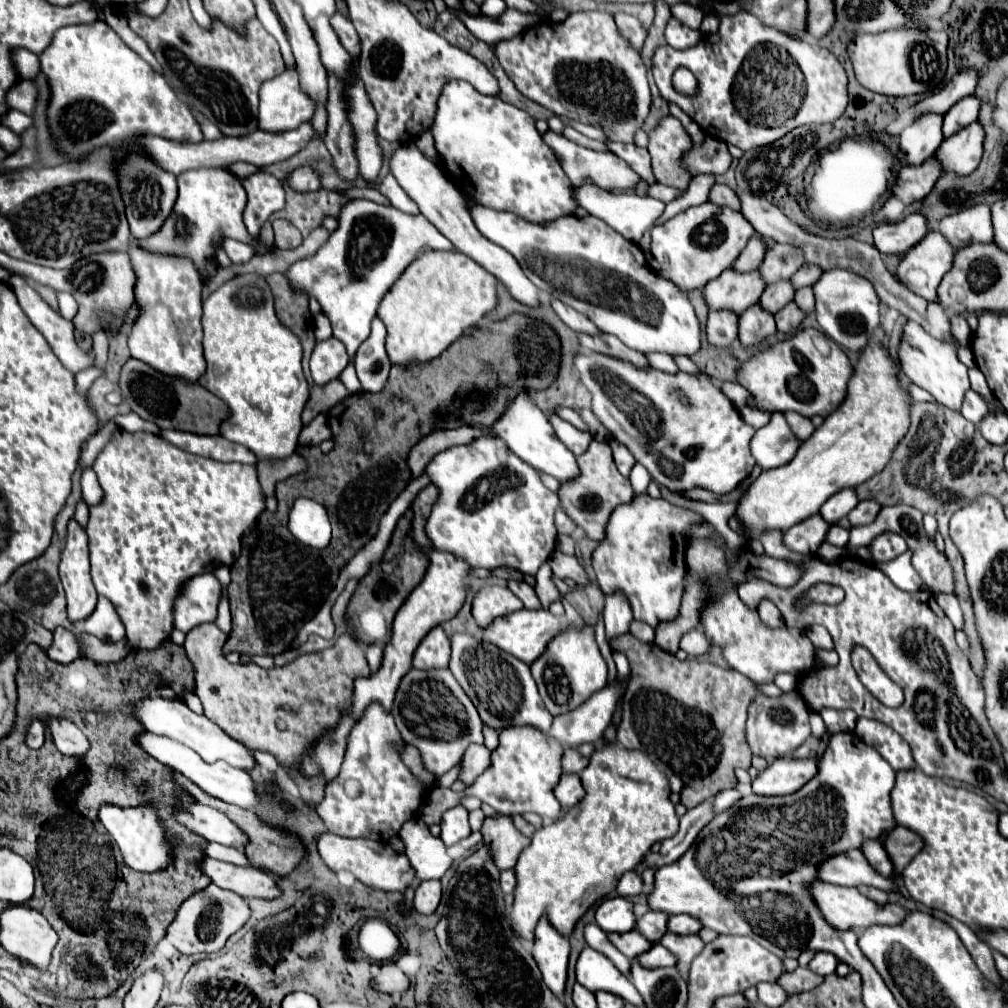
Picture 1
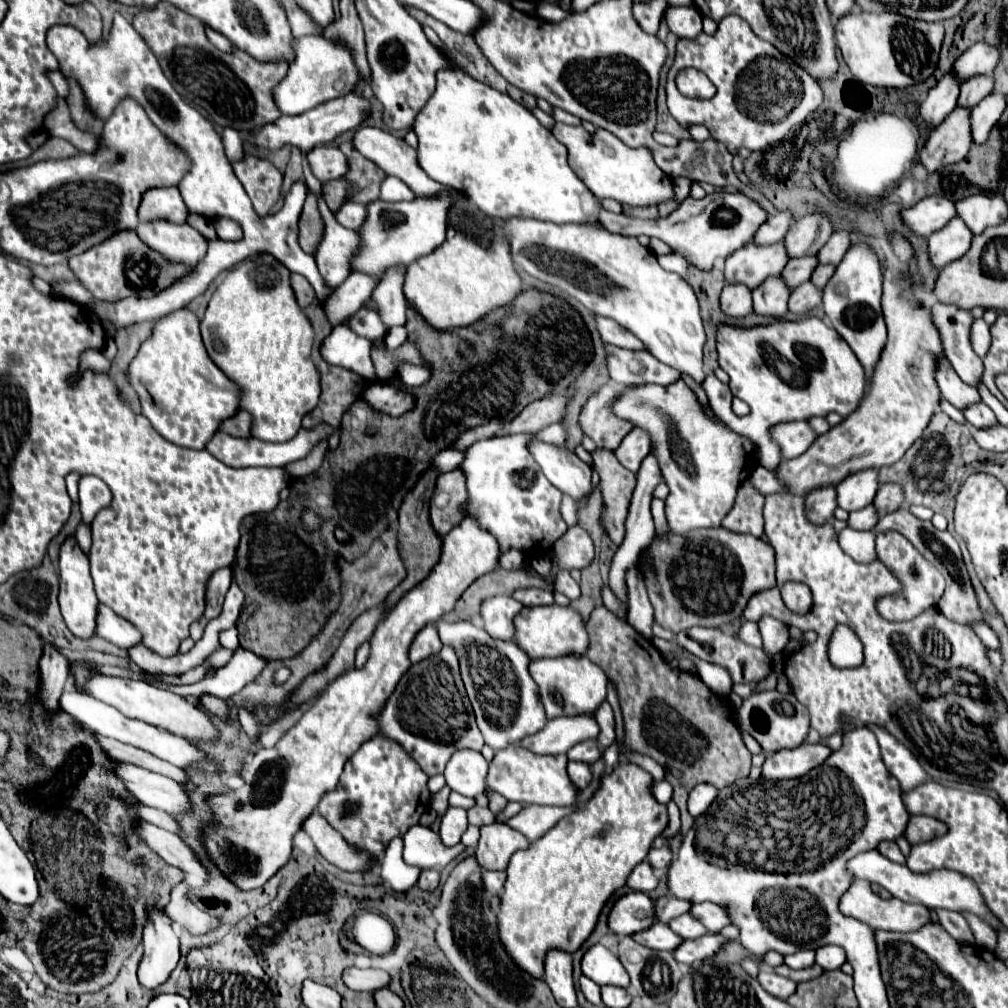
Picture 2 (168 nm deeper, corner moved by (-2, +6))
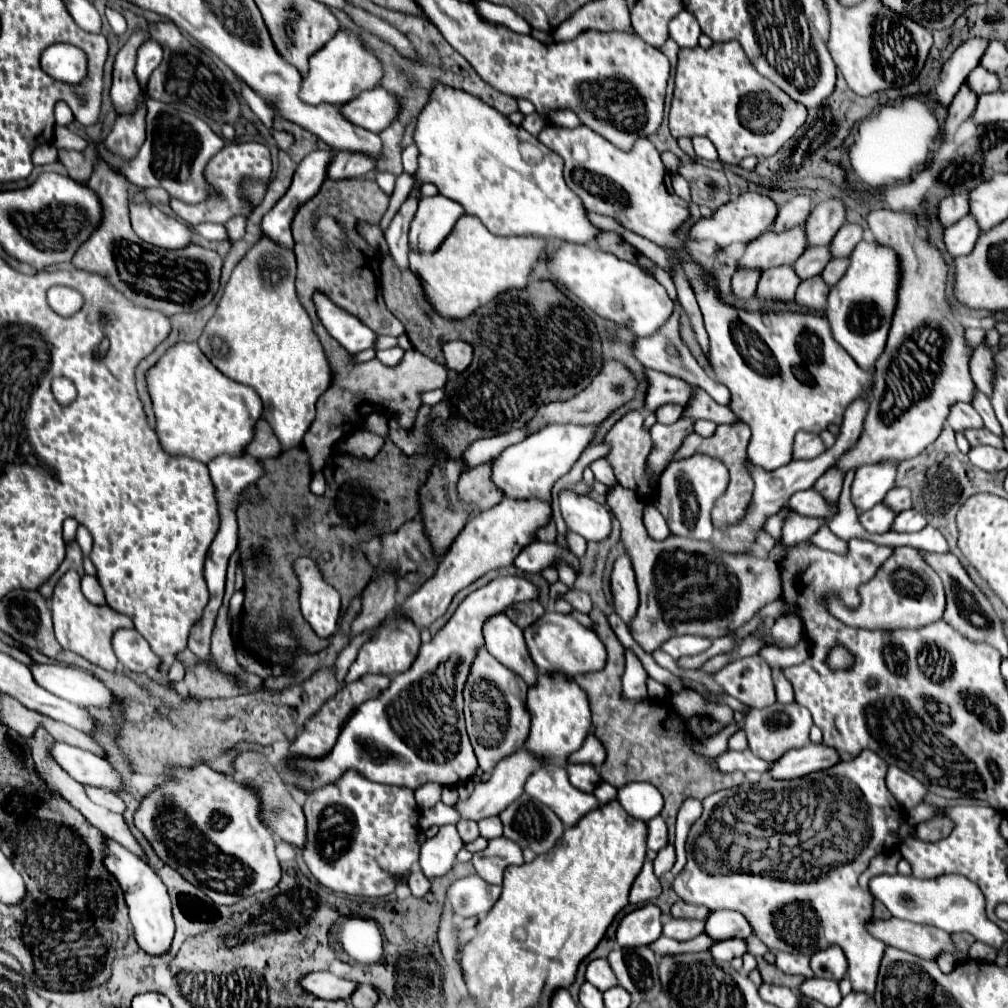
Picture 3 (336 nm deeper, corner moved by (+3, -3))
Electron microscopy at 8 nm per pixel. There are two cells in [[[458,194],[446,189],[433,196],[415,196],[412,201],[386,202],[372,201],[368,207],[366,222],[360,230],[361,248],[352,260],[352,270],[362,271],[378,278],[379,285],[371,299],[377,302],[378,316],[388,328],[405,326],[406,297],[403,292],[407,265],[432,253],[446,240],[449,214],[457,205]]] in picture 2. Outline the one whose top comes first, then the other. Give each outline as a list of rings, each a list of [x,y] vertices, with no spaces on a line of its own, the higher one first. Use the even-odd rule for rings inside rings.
[[[445,189],[438,195],[415,196],[412,201],[372,201],[366,222],[357,230],[362,244],[352,260],[352,270],[368,273],[380,281],[391,266],[407,266],[418,257],[432,253],[446,240],[449,214],[457,200],[456,192]]]
[[[391,266],[383,273],[379,285],[374,289],[371,299],[377,302],[378,316],[388,328],[405,326],[406,297],[403,292],[407,266]]]

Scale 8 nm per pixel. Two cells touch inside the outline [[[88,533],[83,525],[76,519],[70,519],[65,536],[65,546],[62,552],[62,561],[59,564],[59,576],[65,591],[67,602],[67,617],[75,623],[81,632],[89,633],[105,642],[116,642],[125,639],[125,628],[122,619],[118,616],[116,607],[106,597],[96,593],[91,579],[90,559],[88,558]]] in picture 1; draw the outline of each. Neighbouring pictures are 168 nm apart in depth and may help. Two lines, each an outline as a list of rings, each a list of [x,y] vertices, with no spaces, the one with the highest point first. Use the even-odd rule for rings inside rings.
[[[70,519],[67,526],[67,536],[65,536],[65,546],[62,552],[62,561],[59,564],[59,576],[62,579],[62,586],[65,591],[67,602],[67,617],[71,623],[79,622],[81,619],[89,617],[94,611],[98,594],[91,579],[90,559],[88,558],[88,533],[83,525],[80,525],[76,519]]]
[[[100,595],[97,604],[89,617],[75,622],[81,632],[89,633],[105,642],[116,642],[125,639],[125,628],[118,616],[116,607],[106,597]]]

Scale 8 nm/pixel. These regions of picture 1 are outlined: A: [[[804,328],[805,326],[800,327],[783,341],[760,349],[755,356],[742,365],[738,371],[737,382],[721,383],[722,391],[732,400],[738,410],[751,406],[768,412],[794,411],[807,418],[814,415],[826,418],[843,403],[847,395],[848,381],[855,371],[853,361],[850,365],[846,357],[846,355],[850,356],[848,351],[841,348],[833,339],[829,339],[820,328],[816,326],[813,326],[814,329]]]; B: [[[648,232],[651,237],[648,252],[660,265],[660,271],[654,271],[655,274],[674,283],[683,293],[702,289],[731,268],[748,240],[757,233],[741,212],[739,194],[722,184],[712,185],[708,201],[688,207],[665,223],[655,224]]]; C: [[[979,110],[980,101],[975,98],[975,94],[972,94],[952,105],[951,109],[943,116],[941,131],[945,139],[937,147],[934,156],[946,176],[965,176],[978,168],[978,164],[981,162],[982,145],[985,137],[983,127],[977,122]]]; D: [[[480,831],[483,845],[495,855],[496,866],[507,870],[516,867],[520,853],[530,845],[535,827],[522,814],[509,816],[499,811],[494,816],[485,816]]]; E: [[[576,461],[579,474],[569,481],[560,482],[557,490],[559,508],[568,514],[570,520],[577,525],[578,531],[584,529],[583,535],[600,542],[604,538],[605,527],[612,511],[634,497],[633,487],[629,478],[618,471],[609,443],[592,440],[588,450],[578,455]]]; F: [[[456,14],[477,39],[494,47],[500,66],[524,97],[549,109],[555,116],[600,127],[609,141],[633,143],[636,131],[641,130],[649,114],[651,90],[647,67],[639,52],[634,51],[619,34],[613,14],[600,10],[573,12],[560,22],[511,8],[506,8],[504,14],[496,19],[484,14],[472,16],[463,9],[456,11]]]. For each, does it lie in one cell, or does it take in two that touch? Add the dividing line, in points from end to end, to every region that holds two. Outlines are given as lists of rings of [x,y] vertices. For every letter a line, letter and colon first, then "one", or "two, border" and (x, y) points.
A: two, border (737, 382), (752, 396), (748, 402), (749, 405)
B: two, border (707, 201), (724, 206), (740, 212)
C: two, border (976, 122), (970, 122), (945, 138)
D: two, border (511, 816), (510, 818), (516, 829), (530, 838)
E: one
F: two, border (546, 18), (532, 26), (526, 27), (515, 36), (499, 40), (493, 46)

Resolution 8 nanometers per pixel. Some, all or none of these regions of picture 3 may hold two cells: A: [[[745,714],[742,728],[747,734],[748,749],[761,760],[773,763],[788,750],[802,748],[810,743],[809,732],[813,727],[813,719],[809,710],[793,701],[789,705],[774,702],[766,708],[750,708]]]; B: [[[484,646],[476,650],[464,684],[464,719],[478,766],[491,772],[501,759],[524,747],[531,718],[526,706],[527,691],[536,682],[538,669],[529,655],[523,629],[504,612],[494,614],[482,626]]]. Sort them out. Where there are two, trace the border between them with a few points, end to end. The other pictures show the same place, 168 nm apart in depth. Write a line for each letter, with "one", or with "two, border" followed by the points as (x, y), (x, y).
A: one
B: two, border (483, 647), (502, 664), (515, 672), (529, 686)

